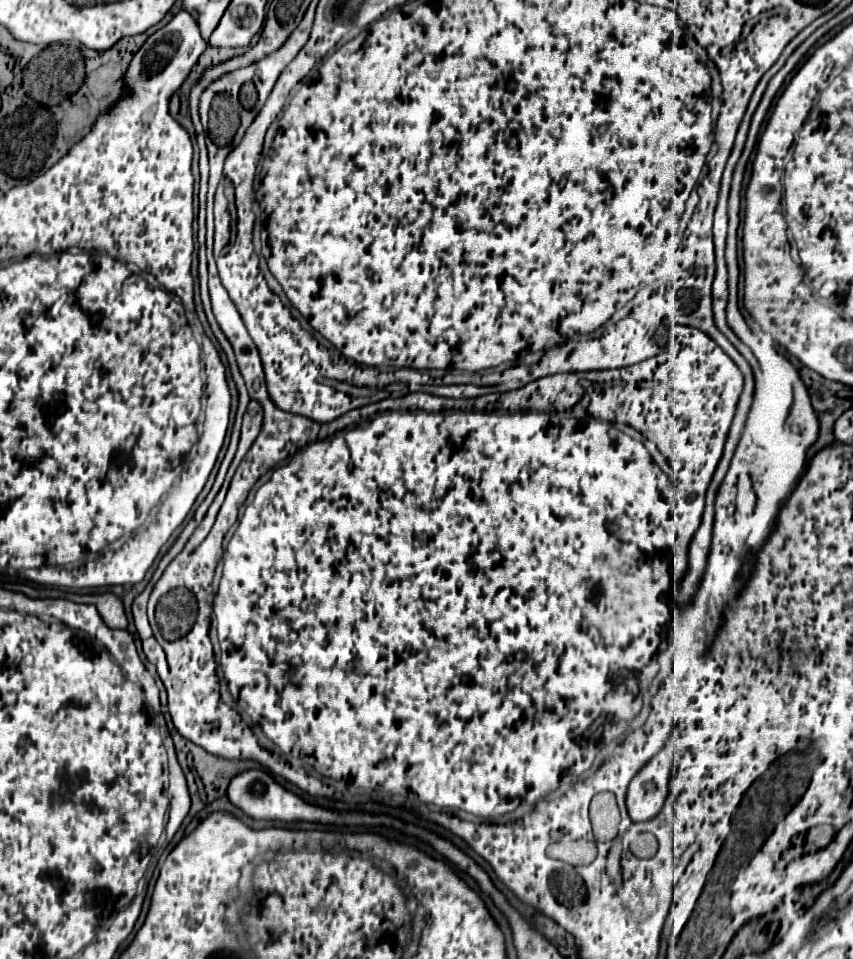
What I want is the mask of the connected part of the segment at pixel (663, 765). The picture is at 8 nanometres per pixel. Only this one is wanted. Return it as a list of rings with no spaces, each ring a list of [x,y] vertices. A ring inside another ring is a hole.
[[[668,741],[630,781],[626,809],[632,821],[648,821],[660,813],[668,797],[668,779],[672,771],[672,743]]]

